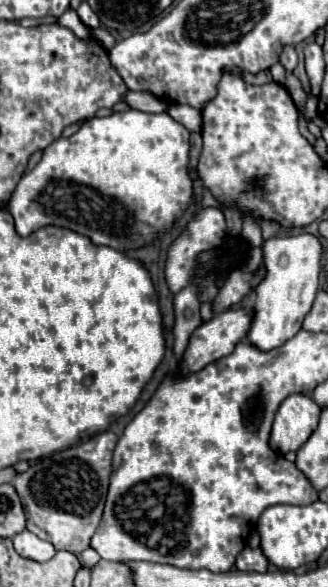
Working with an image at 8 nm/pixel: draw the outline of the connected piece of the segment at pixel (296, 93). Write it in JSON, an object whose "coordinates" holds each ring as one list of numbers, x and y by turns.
{"coordinates":[[286,72,286,81,284,85,288,89,293,101,299,106,300,112,303,114,307,94,304,92,301,82,293,72]]}

